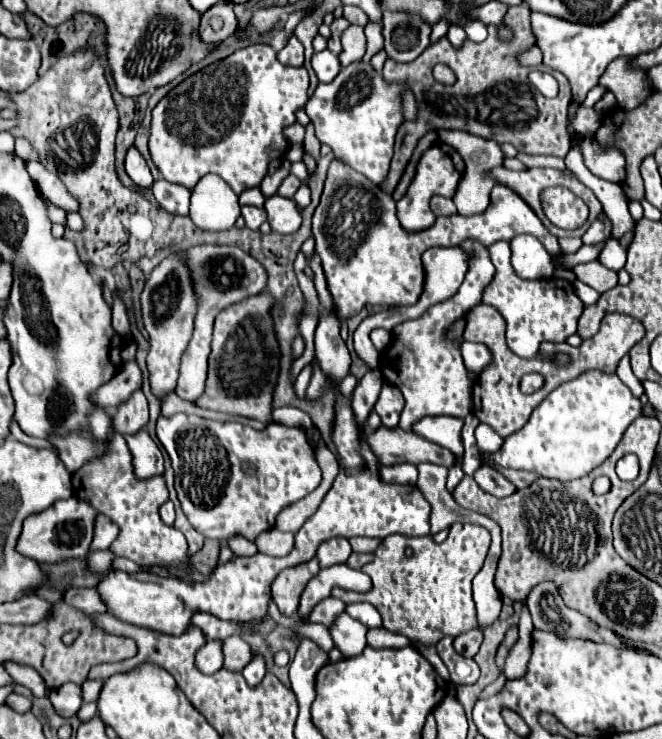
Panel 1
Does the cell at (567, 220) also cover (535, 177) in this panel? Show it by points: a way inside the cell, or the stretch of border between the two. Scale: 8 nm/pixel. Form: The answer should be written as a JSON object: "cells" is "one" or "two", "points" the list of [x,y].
{"cells":"two","points":[[552,224],[546,218],[541,203],[541,193],[546,188],[554,186],[567,187],[568,190],[582,198],[589,208]]}

